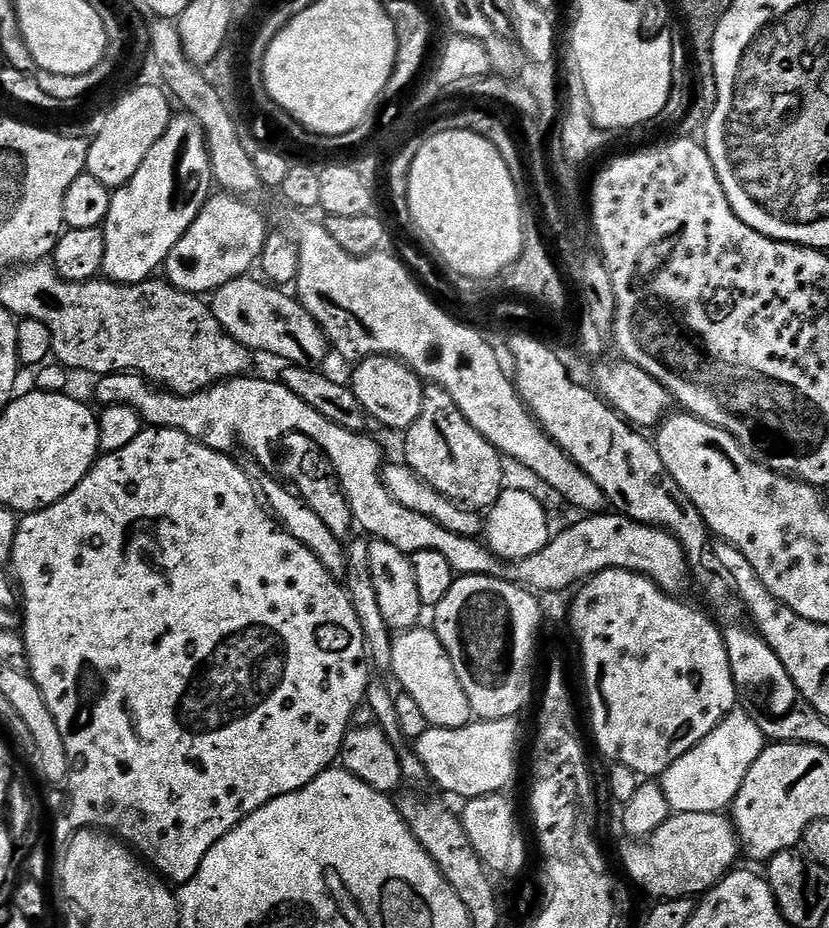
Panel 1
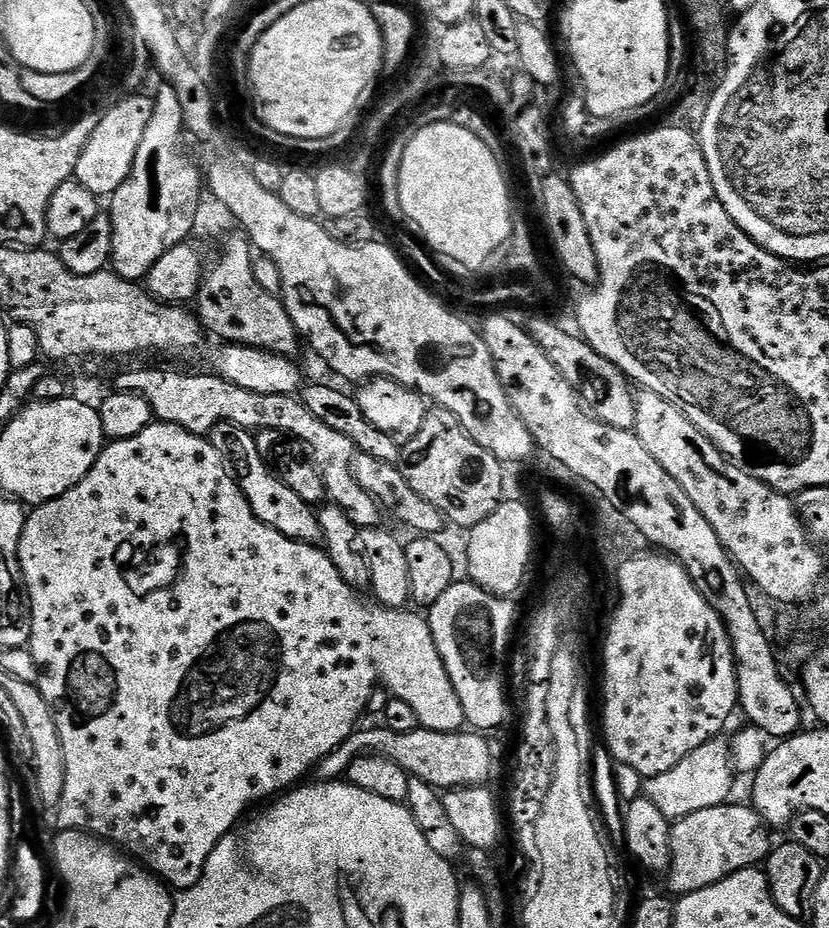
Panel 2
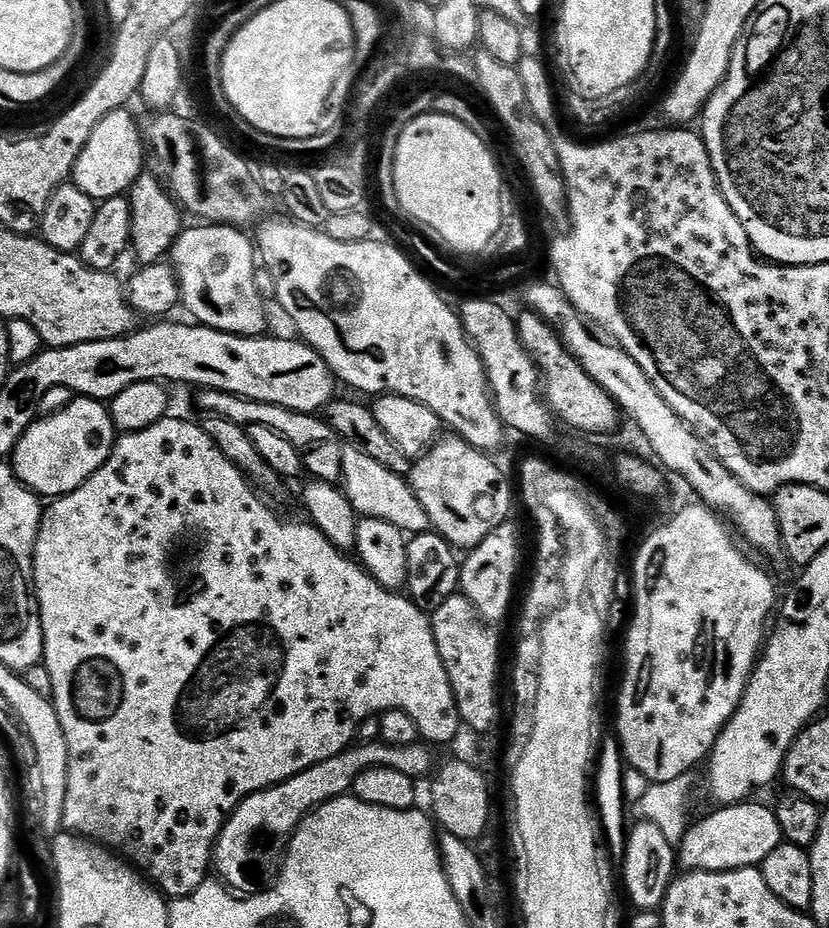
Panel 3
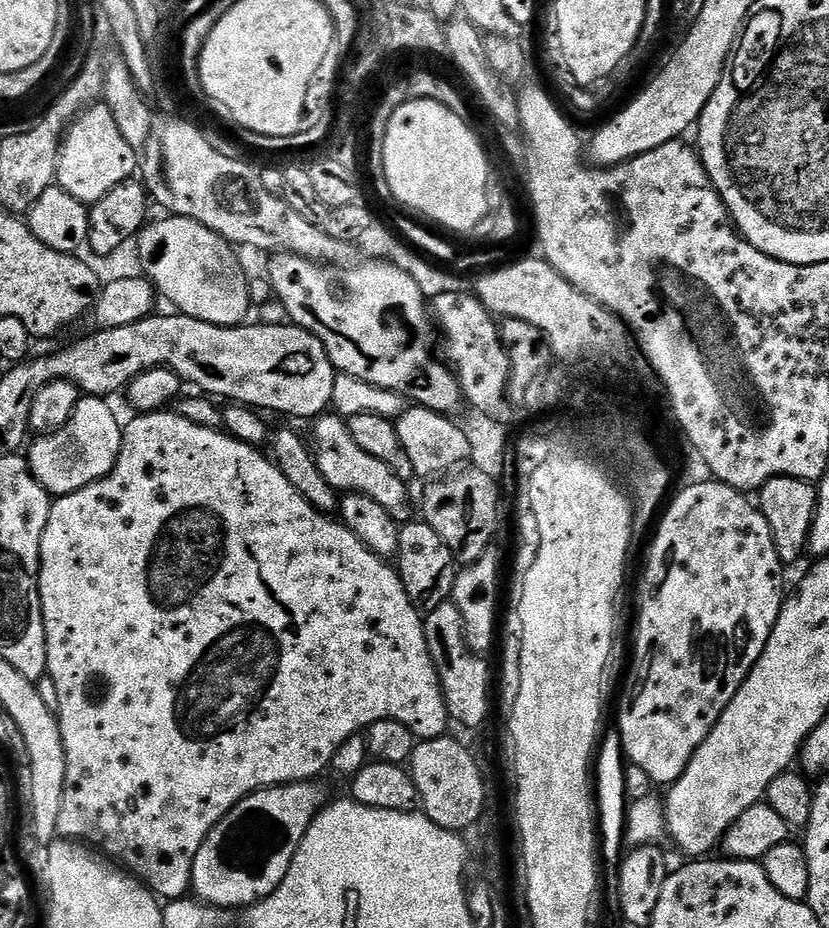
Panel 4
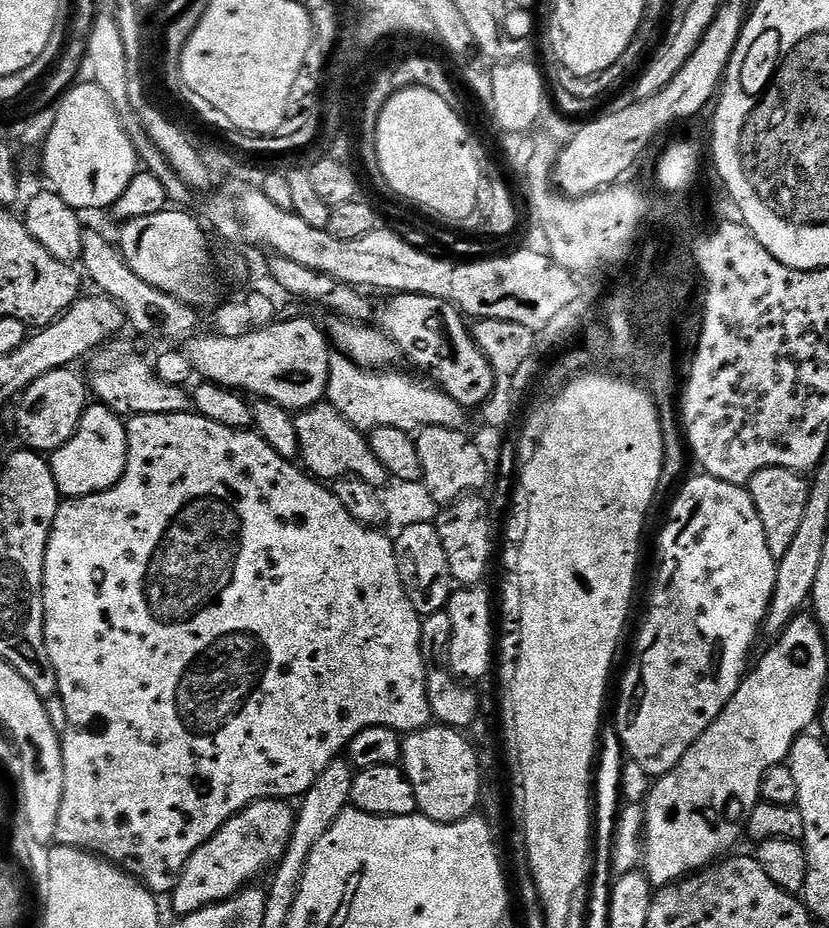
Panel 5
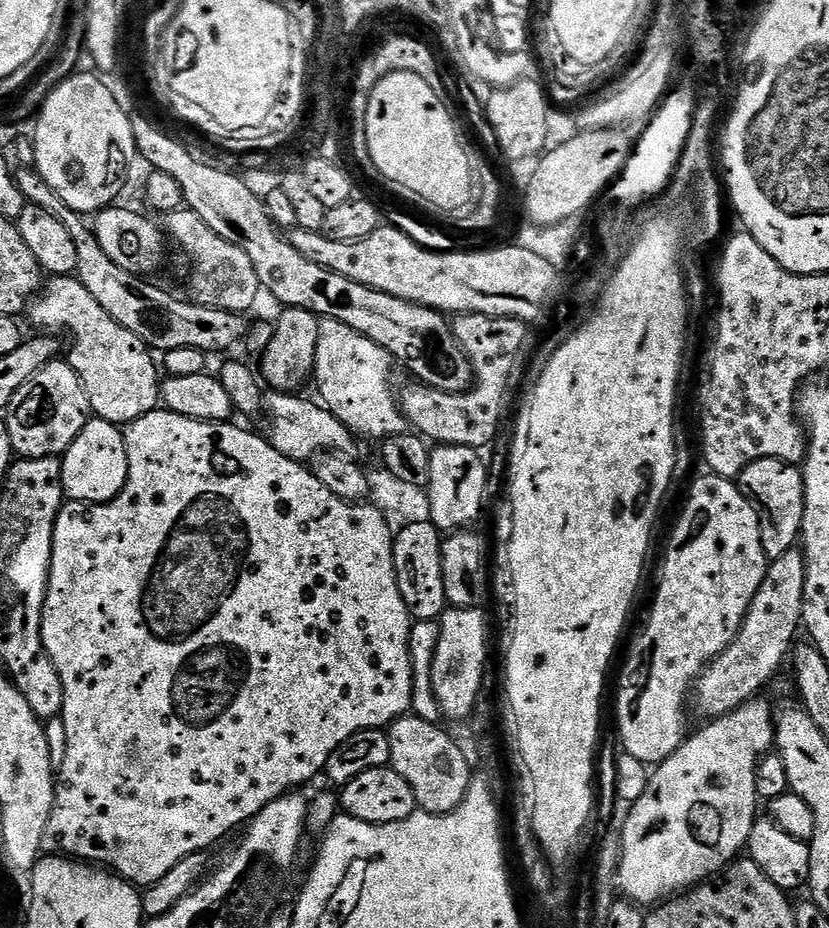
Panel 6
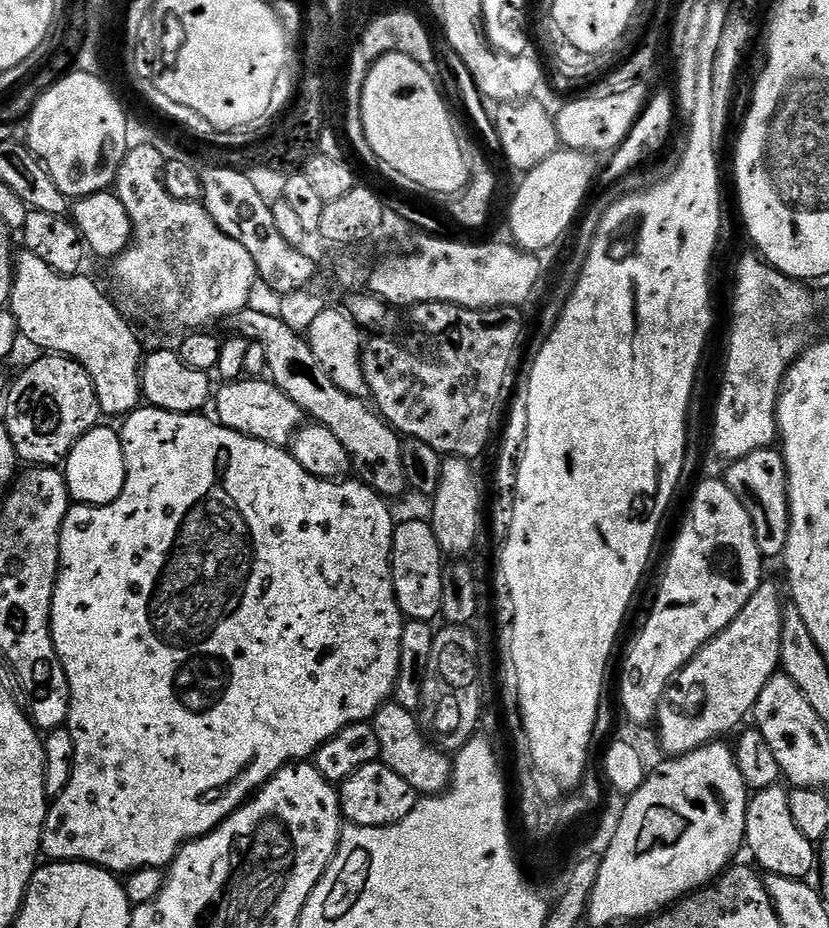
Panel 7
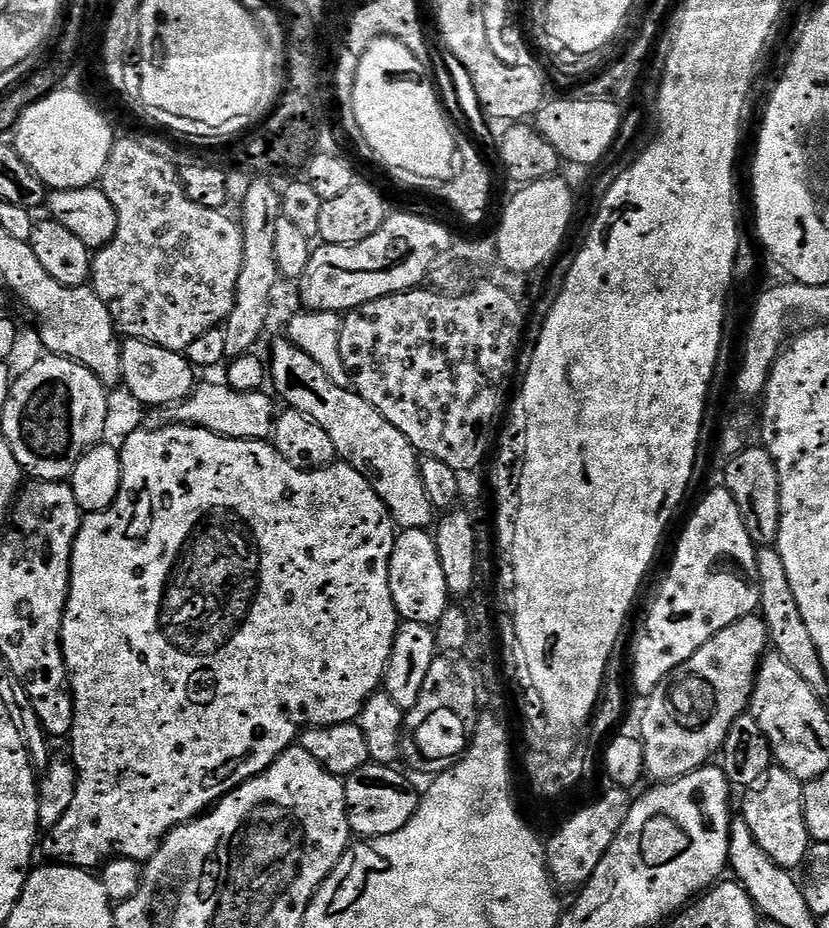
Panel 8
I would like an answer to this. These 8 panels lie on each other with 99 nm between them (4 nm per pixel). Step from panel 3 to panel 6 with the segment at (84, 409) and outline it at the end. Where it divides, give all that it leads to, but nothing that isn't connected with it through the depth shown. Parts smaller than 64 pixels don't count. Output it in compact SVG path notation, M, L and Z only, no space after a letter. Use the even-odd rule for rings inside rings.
M89 419L82 434L64 452L60 460L62 486L65 497L77 504L104 504L114 499L124 489L128 477L128 459L124 433L119 427L105 420Z

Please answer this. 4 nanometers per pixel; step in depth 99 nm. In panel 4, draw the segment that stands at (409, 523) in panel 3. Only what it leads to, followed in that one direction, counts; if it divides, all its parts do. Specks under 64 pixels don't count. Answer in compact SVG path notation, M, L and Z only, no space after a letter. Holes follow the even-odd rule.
M321 415L313 424L316 425L312 428L310 447L316 457L318 470L322 470L322 478L326 478L330 486L334 486L341 494L357 492L366 494L366 498L374 498L374 502L378 502L389 512L390 518L394 518L402 526L413 519L412 500L408 497L409 485L402 478L398 478L398 474L394 474L394 470L390 470L386 462L366 454L366 450L361 450L358 442L350 438L348 425L339 415Z

